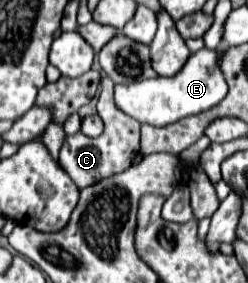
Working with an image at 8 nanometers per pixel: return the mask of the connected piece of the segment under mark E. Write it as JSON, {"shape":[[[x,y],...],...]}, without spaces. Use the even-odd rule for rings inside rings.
{"shape":[[[221,47],[215,51],[201,49],[189,57],[181,73],[173,77],[155,77],[155,79],[141,79],[129,85],[115,85],[115,101],[117,107],[127,113],[129,117],[137,119],[139,123],[149,123],[155,127],[165,127],[175,123],[183,117],[197,115],[215,107],[227,95],[227,83],[223,73],[217,69]]]}

